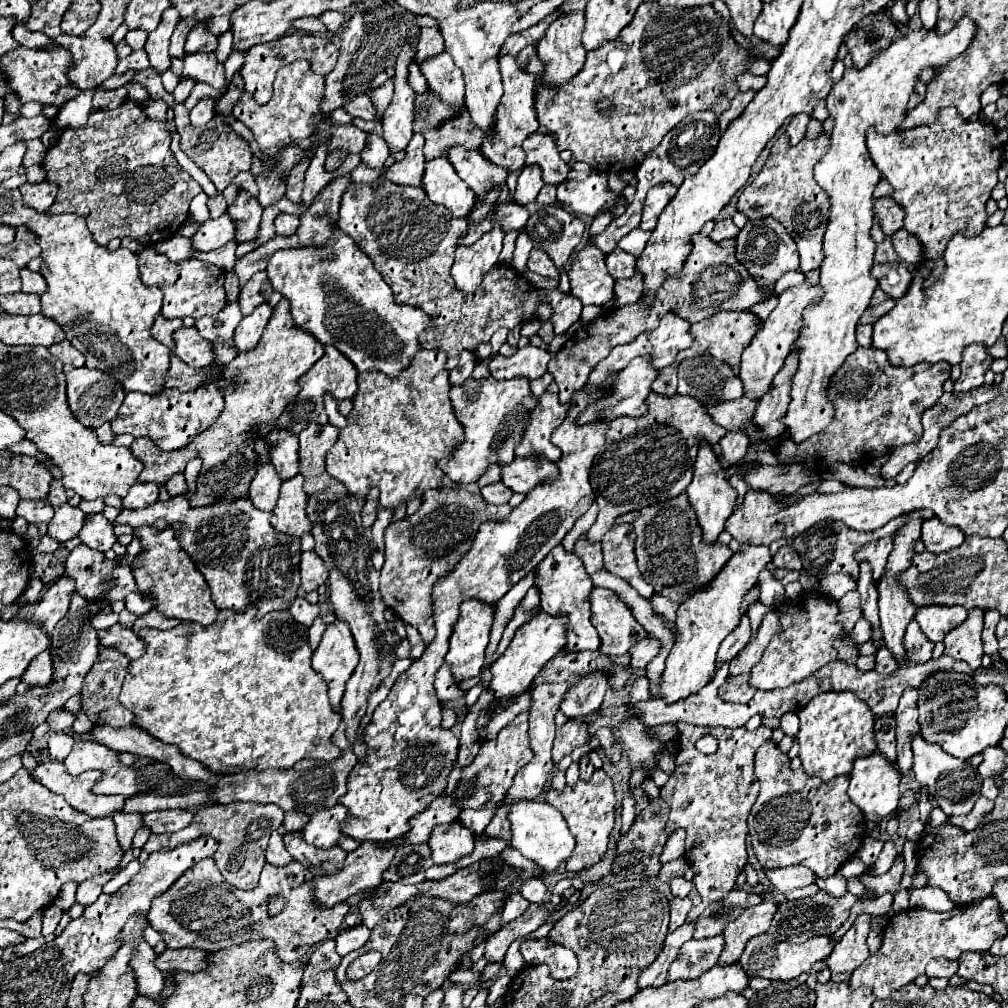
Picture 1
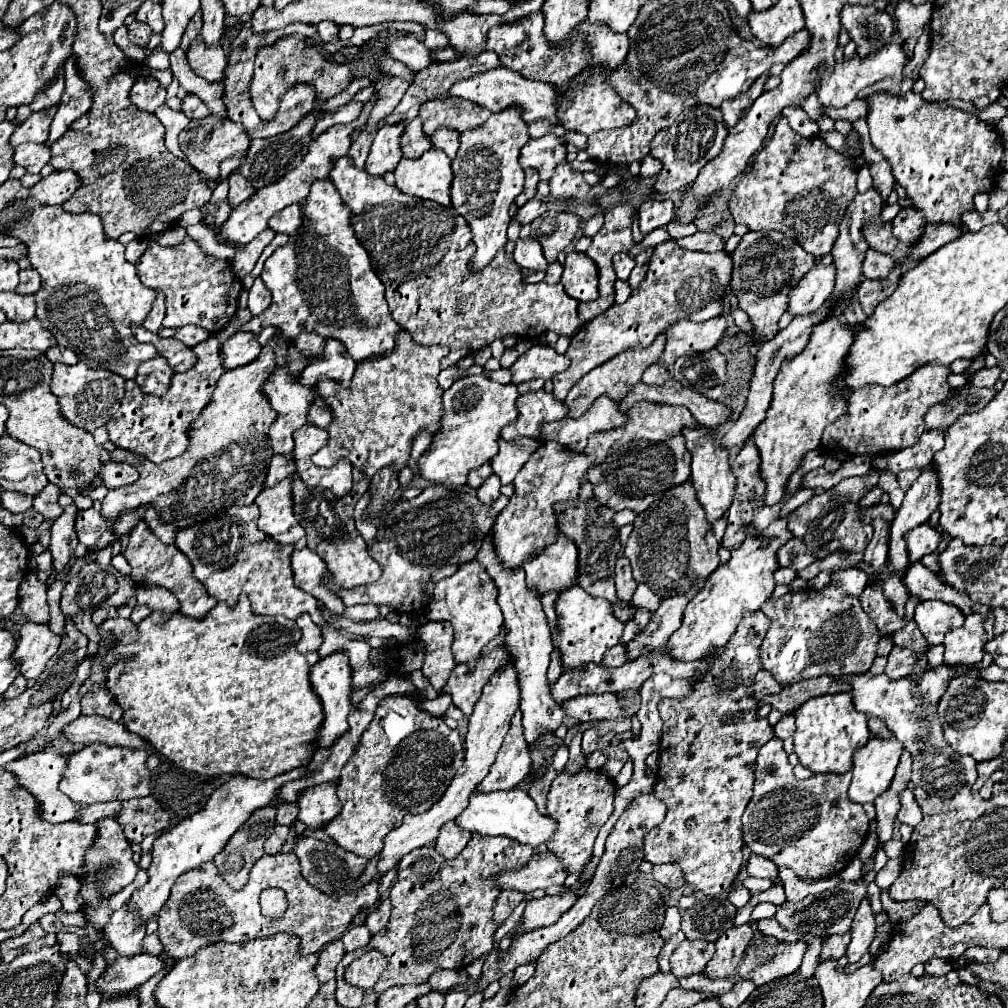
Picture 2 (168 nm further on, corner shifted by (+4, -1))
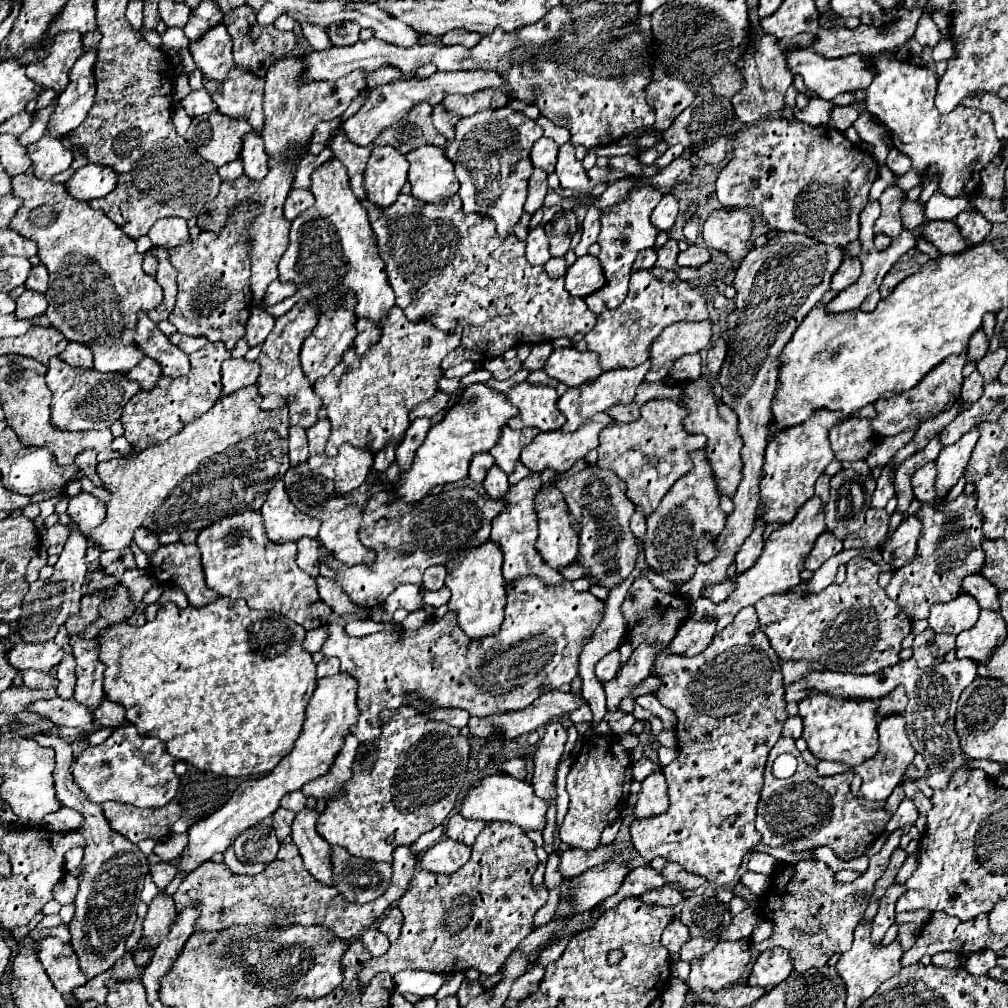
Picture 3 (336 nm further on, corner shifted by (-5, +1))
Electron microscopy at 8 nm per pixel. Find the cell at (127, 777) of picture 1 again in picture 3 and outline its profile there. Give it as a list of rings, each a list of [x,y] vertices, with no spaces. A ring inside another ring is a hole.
[[[124,724],[100,746],[86,748],[72,766],[74,782],[86,792],[86,796],[100,804],[106,800],[132,804],[138,808],[166,806],[180,788],[180,778],[174,772],[176,758],[172,758],[158,738],[140,736],[136,726]]]

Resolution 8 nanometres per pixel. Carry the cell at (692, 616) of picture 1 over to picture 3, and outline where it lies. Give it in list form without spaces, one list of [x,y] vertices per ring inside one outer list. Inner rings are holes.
[[[814,496],[810,498],[796,514],[796,518],[778,528],[776,532],[770,534],[770,538],[764,542],[764,552],[758,558],[758,562],[746,570],[744,574],[738,576],[736,580],[736,590],[720,604],[710,602],[708,598],[698,598],[692,606],[690,606],[690,614],[694,620],[714,620],[720,618],[724,614],[736,614],[740,612],[744,606],[754,606],[760,598],[772,594],[772,592],[786,592],[794,586],[800,584],[800,572],[804,570],[804,558],[810,554],[810,548],[814,548],[814,542],[818,540],[818,536],[826,532],[826,520],[824,520],[824,502]]]

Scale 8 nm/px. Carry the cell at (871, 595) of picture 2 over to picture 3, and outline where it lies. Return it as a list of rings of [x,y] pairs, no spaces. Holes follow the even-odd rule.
[[[934,462],[918,468],[912,478],[914,498],[922,504],[918,520],[922,522],[922,534],[918,540],[918,554],[914,562],[898,568],[894,578],[886,586],[886,594],[910,616],[910,620],[928,618],[928,610],[936,602],[950,602],[952,598],[962,594],[962,580],[970,574],[982,572],[982,562],[986,562],[986,554],[982,554],[982,514],[976,510],[978,494],[960,494],[950,502],[950,516],[946,524],[946,516],[938,516],[938,502],[934,498],[934,478],[936,466]],[[948,528],[948,532],[946,532]]]

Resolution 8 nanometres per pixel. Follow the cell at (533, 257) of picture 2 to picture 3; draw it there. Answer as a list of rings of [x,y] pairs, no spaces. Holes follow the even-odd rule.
[[[542,226],[528,228],[528,238],[526,238],[526,260],[534,266],[544,266],[550,260],[548,252],[548,236]]]

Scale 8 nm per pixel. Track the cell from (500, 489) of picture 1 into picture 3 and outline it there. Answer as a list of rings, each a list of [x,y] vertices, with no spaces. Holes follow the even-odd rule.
[[[496,464],[488,470],[488,474],[486,474],[482,486],[484,486],[486,494],[488,494],[490,498],[494,498],[494,500],[502,498],[502,496],[506,494],[506,490],[510,488],[510,484],[508,484],[508,476],[506,476],[502,470],[498,470]]]

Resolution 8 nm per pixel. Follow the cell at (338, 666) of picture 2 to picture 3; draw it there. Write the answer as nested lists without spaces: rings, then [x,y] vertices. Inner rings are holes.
[[[336,674],[332,678],[322,678],[318,680],[318,688],[308,704],[306,710],[306,722],[304,728],[294,744],[294,750],[290,756],[286,756],[270,774],[256,778],[256,780],[246,780],[242,782],[232,798],[212,816],[200,820],[198,824],[190,826],[188,836],[190,842],[182,852],[182,862],[178,870],[188,870],[192,872],[196,866],[202,862],[210,860],[214,854],[222,854],[244,830],[254,826],[256,822],[268,818],[278,810],[280,800],[284,794],[300,790],[306,782],[324,776],[334,758],[338,756],[338,750],[344,744],[344,738],[350,734],[350,728],[358,722],[358,708],[356,708],[356,682],[348,674]]]

